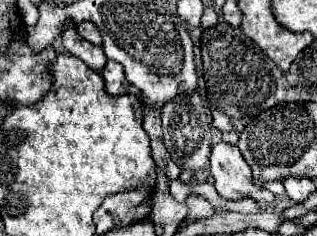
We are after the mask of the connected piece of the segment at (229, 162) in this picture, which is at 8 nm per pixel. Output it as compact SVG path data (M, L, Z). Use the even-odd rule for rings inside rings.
M224 141L212 145L210 173L214 177L216 191L226 199L254 197L256 201L264 201L268 205L276 201L276 197L270 191L260 189L252 183L250 167L244 163L242 153L236 145Z

